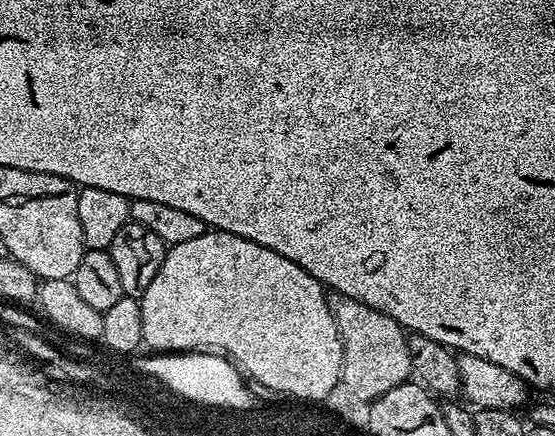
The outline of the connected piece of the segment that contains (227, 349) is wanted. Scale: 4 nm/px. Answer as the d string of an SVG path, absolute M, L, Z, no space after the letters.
M209 230L207 234L194 237L191 241L173 243L164 252L162 269L154 281L150 281L150 289L139 298L142 309L142 333L144 343L152 346L156 353L208 352L231 360L232 363L244 363L244 368L252 371L255 379L264 379L264 383L272 387L280 387L280 391L295 393L295 395L327 395L332 383L336 383L336 367L342 369L342 341L336 328L334 317L328 308L326 288L321 285L306 269L296 267L294 261L286 261L282 253L274 253L274 249L266 249L266 245L258 245L246 237L238 237L234 233Z

